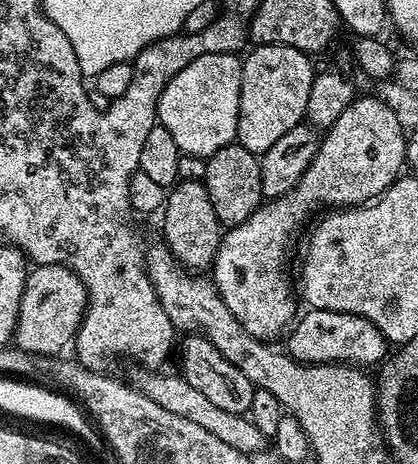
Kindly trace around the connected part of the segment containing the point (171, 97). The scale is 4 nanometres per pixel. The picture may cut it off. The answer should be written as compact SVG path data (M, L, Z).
M237 55L198 56L194 64L186 64L166 84L156 105L159 125L174 136L174 144L178 144L181 154L208 159L218 148L226 148L236 141L241 88L242 62Z

